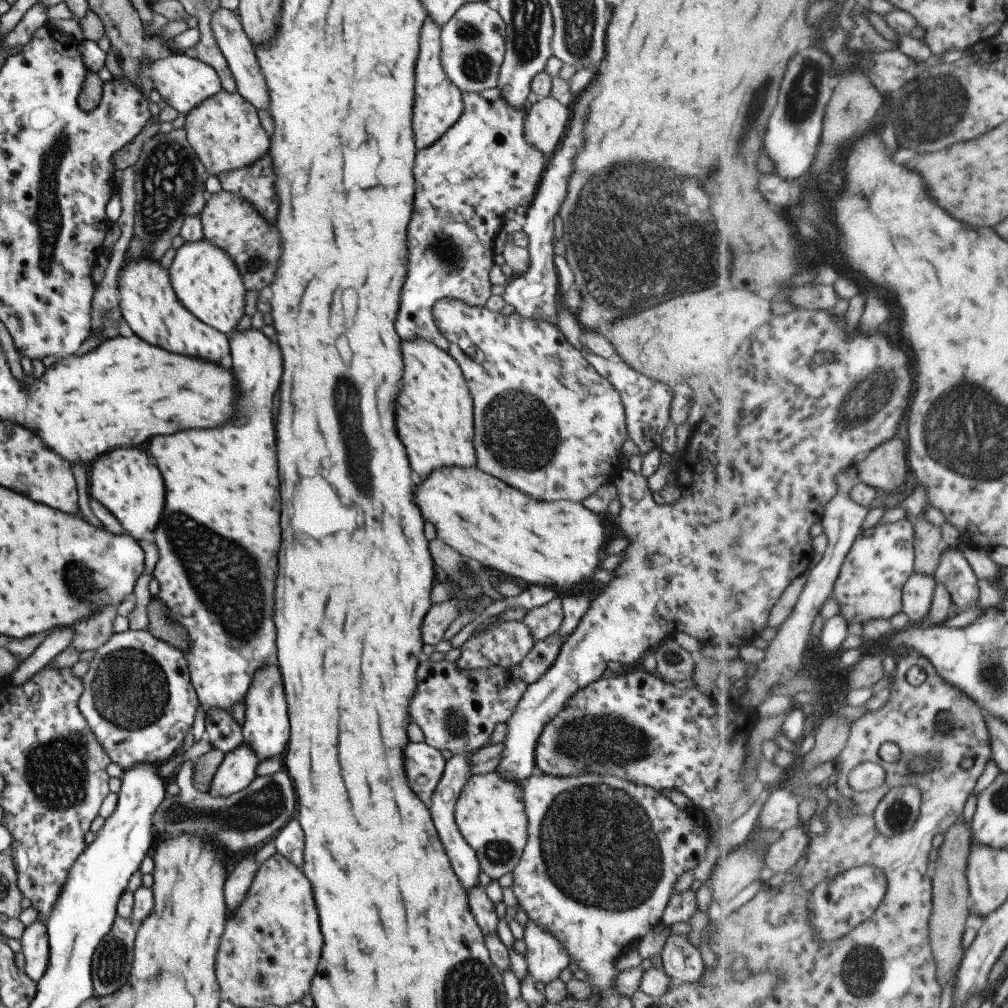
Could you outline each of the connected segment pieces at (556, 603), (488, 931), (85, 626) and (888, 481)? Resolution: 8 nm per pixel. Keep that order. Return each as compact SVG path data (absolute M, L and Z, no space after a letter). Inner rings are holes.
M555 597L544 605L533 607L521 621L534 642L543 641L559 629L562 622L561 599Z
M478 884L472 890L466 892L468 906L484 940L496 934L498 918L495 914L494 905L484 894L484 888Z
M108 605L99 613L73 624L70 646L79 653L100 648L113 634L115 616L116 608Z
M901 438L885 442L859 460L858 480L878 492L895 492L907 480L907 449Z

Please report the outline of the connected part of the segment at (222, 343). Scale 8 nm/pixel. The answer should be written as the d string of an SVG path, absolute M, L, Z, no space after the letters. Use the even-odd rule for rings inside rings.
M136 259L123 264L118 272L117 290L119 291L119 316L125 322L127 332L139 336L146 344L157 346L191 358L201 358L213 364L229 368L228 338L221 332L203 324L193 314L181 306L175 296L171 282L168 282L166 270L159 266L159 261Z

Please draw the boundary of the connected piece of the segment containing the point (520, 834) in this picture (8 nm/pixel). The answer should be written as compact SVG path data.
M491 773L471 775L457 796L454 822L465 845L475 854L480 872L493 881L511 873L517 865L527 839L527 820L521 803L521 783L501 779Z

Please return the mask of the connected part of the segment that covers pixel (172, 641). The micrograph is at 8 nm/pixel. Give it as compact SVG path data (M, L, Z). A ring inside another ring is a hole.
M151 598L147 604L148 631L155 639L173 646L176 650L185 651L190 644L186 629L169 613L161 601Z

